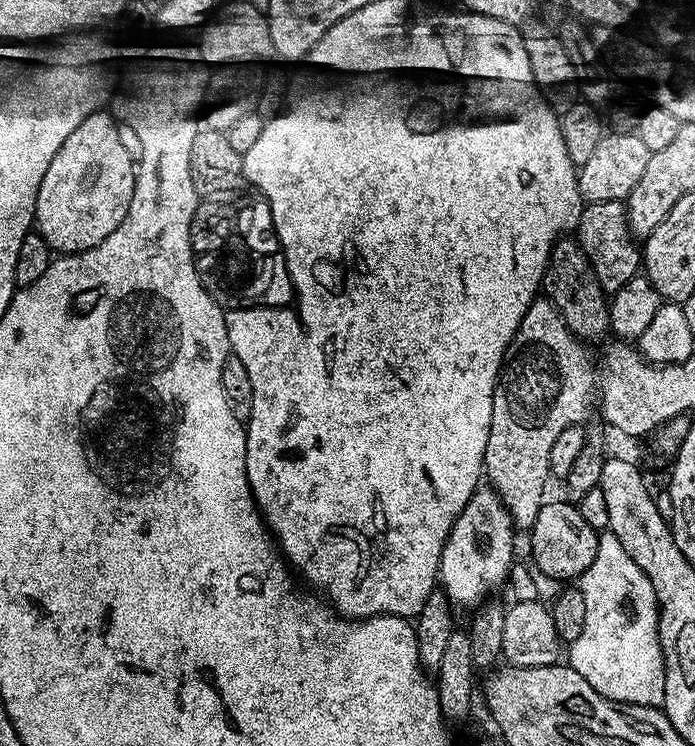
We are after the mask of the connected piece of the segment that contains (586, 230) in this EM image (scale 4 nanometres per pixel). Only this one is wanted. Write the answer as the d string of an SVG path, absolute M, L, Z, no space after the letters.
M621 201L585 203L580 215L578 243L606 294L622 290L622 286L626 286L626 282L630 282L630 278L641 271L642 248L632 235L628 225L628 210Z

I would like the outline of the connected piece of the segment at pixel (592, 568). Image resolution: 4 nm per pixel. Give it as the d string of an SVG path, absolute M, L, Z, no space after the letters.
M610 530L599 533L598 554L594 562L590 562L588 569L578 578L578 587L586 600L586 624L572 643L569 643L566 652L572 655L570 667L598 694L602 694L607 700L615 700L618 704L637 704L638 706L650 706L660 708L664 703L664 655L660 645L660 606L656 603L656 591L643 570L634 562L634 558L618 542L618 538Z

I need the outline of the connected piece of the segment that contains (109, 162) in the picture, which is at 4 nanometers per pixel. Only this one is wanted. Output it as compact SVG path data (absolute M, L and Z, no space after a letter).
M101 110L87 116L74 130L74 134L70 134L70 138L58 146L58 154L54 154L54 162L50 162L46 178L42 178L42 186L38 186L34 228L53 253L75 254L97 248L107 236L118 230L122 218L126 218L130 210L136 169L130 154L126 154L126 150L122 150L122 142L118 142L117 121L106 113Z

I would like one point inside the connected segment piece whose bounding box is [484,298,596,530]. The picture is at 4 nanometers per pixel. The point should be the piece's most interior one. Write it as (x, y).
(544, 386)

